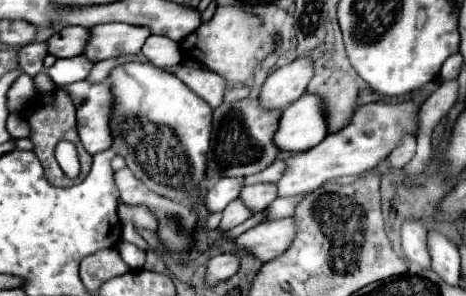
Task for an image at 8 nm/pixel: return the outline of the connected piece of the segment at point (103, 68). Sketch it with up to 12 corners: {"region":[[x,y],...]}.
{"region":[[141,53],[137,57],[119,57],[97,61],[87,75],[89,83],[101,83],[113,65],[129,59],[147,61]]}

